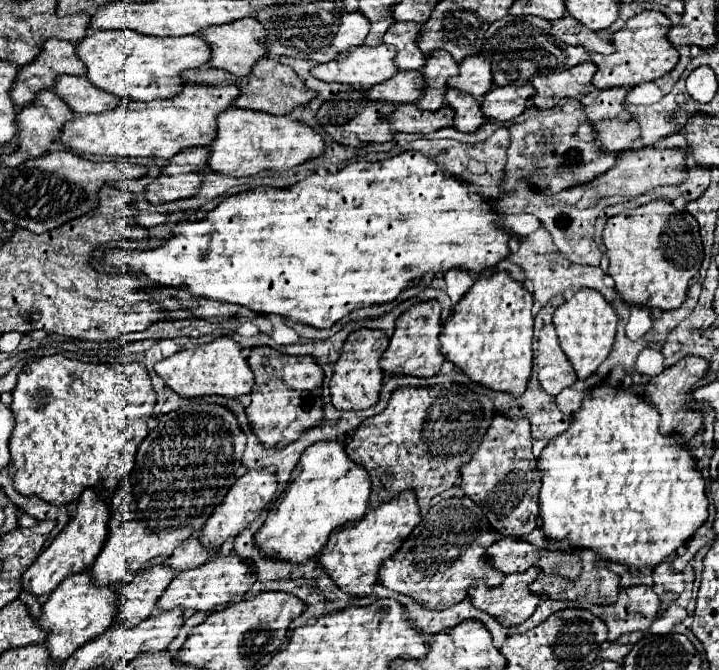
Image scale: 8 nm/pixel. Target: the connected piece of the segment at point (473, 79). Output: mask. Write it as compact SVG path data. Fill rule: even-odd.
M481 55L465 57L459 63L459 75L449 79L449 87L469 93L475 99L489 93L493 87L493 73L491 73L489 59L481 57Z

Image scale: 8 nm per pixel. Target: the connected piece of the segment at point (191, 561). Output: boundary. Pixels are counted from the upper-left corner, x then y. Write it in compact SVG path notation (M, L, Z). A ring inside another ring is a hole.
M197 537L187 539L185 543L181 543L173 555L167 559L167 567L175 569L175 571L185 571L185 569L193 569L193 567L201 567L209 561L209 551L205 547L201 547L201 543L197 541Z

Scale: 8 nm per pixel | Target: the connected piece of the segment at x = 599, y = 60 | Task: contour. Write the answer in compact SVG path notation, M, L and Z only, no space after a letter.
M643 11L633 19L629 19L627 25L613 35L613 45L615 45L613 55L591 53L591 61L597 65L593 85L597 89L635 87L639 83L655 81L667 75L679 61L677 49L667 39L669 29L671 29L671 21L659 11Z

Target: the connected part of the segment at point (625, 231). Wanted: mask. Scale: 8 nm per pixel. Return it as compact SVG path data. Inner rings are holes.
M651 201L643 207L629 209L623 215L611 217L603 231L605 255L609 257L609 275L615 279L615 289L627 305L643 305L649 309L671 311L681 307L687 297L689 281L699 275L703 261L703 243L699 237L697 221L689 213L675 213L669 201Z

